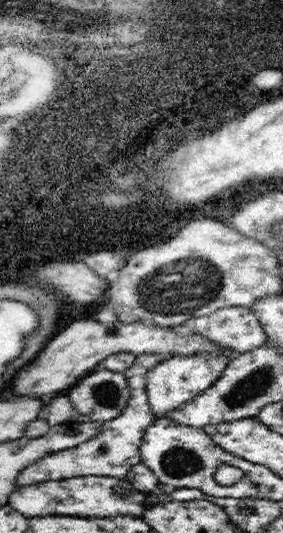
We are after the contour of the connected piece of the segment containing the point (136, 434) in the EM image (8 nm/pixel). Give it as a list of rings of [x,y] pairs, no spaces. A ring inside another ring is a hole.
[[[150,350],[136,354],[135,361],[122,372],[129,396],[126,406],[120,411],[120,414],[116,418],[104,421],[100,431],[87,442],[80,444],[78,448],[48,454],[44,458],[40,458],[36,464],[28,466],[28,470],[24,470],[18,476],[16,484],[18,486],[30,486],[30,484],[46,482],[46,480],[66,480],[66,478],[90,476],[90,474],[102,477],[110,476],[110,478],[126,478],[131,473],[132,468],[140,463],[137,448],[140,447],[144,428],[157,418],[150,408],[147,395],[148,375],[161,362],[167,361],[172,354],[174,354],[174,351],[164,350]]]

